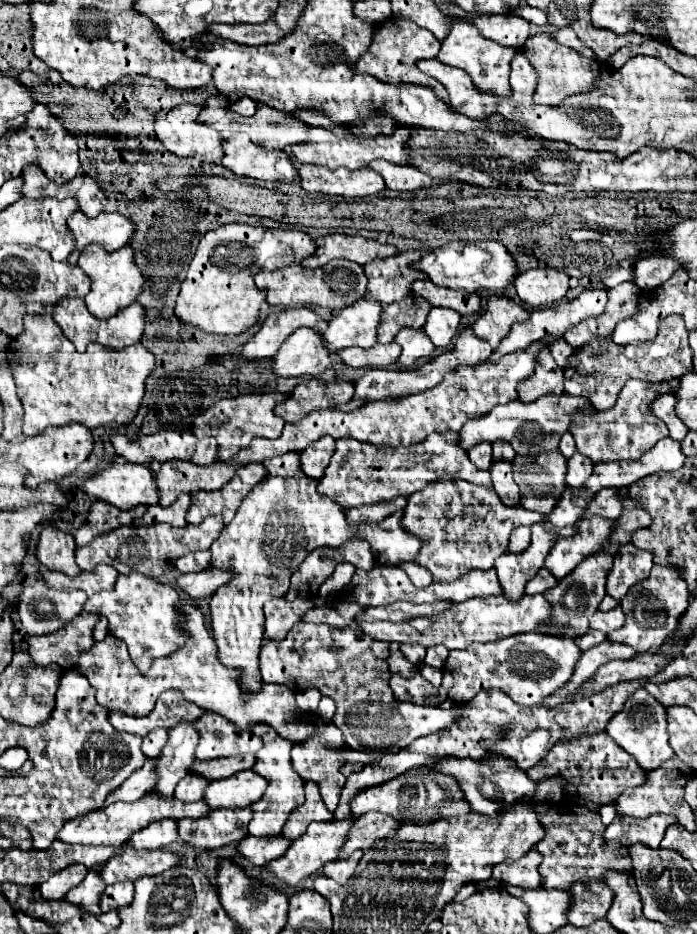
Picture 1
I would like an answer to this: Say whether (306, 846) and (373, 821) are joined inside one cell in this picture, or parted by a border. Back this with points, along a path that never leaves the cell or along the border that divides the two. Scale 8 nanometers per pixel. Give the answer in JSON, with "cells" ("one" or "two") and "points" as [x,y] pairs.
{"cells":"two","points":[[339,859],[341,851],[345,847],[346,840],[348,840],[349,838],[350,830],[353,829],[353,825],[356,821],[356,818]]}

